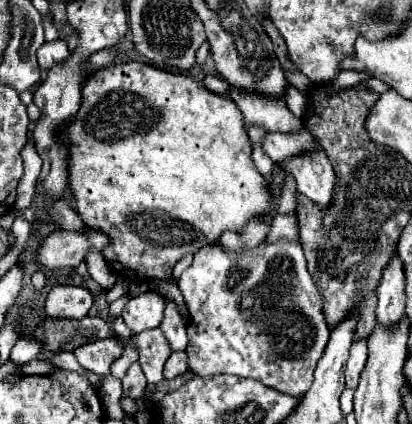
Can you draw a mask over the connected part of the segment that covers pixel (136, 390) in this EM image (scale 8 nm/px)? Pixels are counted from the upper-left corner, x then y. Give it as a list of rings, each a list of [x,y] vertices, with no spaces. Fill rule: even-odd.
[[[140,363],[130,365],[130,369],[126,371],[122,383],[124,383],[124,395],[126,397],[132,397],[132,399],[144,397],[148,383],[146,383],[146,377],[144,377],[144,373],[140,369]]]

